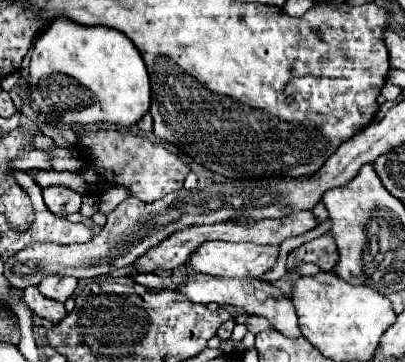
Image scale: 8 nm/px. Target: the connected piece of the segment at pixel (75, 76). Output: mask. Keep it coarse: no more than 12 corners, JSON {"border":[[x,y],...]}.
{"border":[[55,18],[31,104],[55,126],[137,124],[151,86],[135,44]]}

